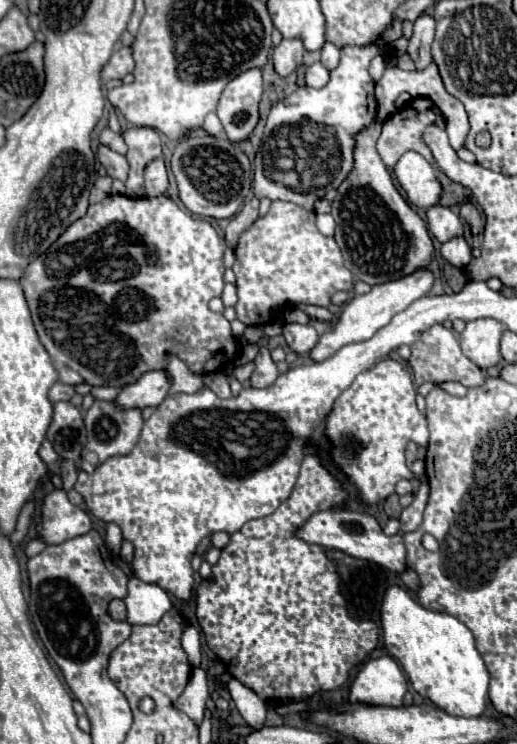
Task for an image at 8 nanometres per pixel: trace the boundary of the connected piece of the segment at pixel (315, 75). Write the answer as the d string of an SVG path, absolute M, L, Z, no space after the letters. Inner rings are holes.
M313 64L307 68L307 84L311 84L313 88L321 88L323 84L327 84L327 78L329 78L329 72L321 66L321 64Z

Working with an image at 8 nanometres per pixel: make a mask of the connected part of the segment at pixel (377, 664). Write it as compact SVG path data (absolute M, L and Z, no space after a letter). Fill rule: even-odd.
M379 656L367 660L357 672L349 700L369 704L401 706L407 692L407 676L391 656Z

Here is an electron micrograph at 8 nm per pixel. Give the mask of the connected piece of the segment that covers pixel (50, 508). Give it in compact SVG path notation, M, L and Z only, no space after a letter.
M53 490L43 498L41 522L37 524L37 538L45 544L61 544L73 536L91 530L91 518L79 506L71 504L67 492Z

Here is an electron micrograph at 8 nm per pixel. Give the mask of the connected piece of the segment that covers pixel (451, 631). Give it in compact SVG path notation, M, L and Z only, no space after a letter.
M389 586L381 604L383 642L399 660L413 688L453 716L481 716L487 704L489 674L469 628L445 612L423 608L405 588Z

